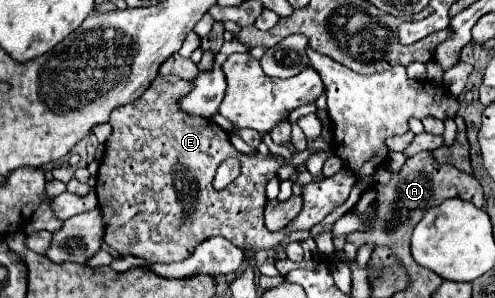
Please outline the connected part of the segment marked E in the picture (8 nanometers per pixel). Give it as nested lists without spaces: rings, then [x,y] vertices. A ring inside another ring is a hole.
[[[156,76],[150,88],[136,102],[116,108],[110,116],[110,124],[114,132],[106,142],[106,154],[100,162],[96,194],[98,194],[100,210],[106,220],[104,242],[110,248],[114,248],[118,254],[132,254],[150,262],[178,262],[188,258],[200,242],[212,236],[224,236],[242,250],[246,248],[274,250],[282,242],[282,238],[295,230],[310,230],[312,226],[320,224],[324,216],[328,216],[334,208],[338,208],[348,200],[356,176],[344,172],[342,168],[338,174],[330,178],[313,180],[304,185],[301,194],[304,198],[304,208],[298,214],[298,218],[282,230],[268,232],[264,228],[264,218],[262,218],[264,204],[266,204],[266,182],[276,174],[282,158],[280,156],[264,158],[260,154],[252,158],[240,154],[230,144],[228,134],[216,122],[200,116],[192,116],[180,108],[180,96],[186,96],[190,90],[192,90],[192,82],[188,80],[182,80],[178,76]],[[230,156],[240,156],[244,172],[248,174],[240,174],[224,190],[214,190],[212,180],[216,176],[216,170]]]

